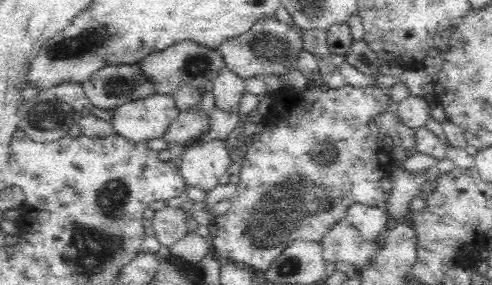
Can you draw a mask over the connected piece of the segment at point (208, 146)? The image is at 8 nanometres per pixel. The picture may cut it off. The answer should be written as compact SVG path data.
M210 140L186 147L180 161L185 184L207 192L219 185L220 177L232 165L226 140Z

